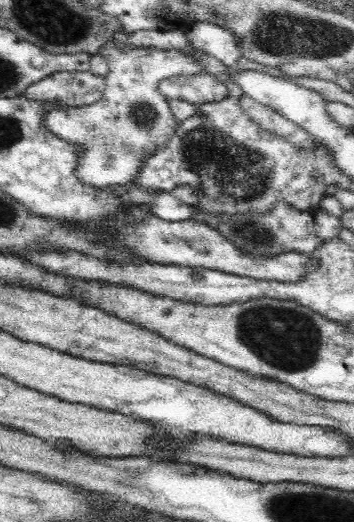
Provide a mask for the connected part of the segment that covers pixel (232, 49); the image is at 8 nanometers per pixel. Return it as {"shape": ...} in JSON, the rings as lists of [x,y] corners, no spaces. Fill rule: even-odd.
{"shape":[[[195,22],[187,30],[186,37],[195,49],[204,54],[211,54],[225,66],[236,66],[237,58],[241,56],[233,34],[217,25]]]}

